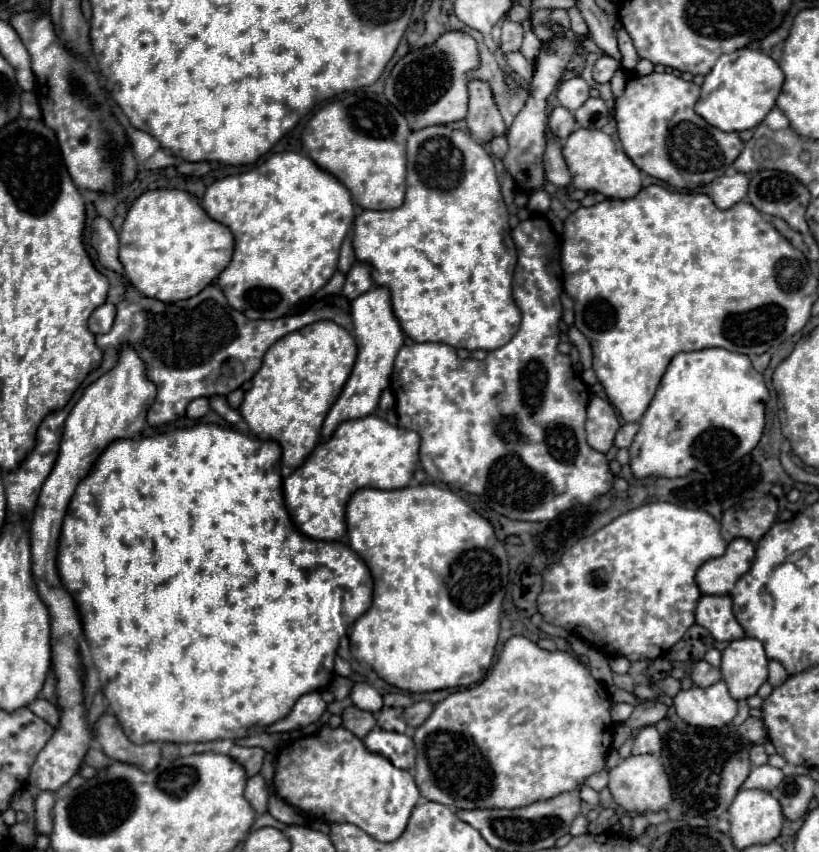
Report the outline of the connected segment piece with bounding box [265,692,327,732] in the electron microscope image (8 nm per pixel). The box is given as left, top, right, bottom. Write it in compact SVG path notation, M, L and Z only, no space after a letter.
M309 692L309 694L305 694L297 700L293 710L285 718L281 718L275 724L271 724L269 728L265 728L265 732L299 730L299 726L309 726L309 724L317 722L321 718L321 714L325 712L325 708L327 708L327 704L321 698L321 694L319 692Z

